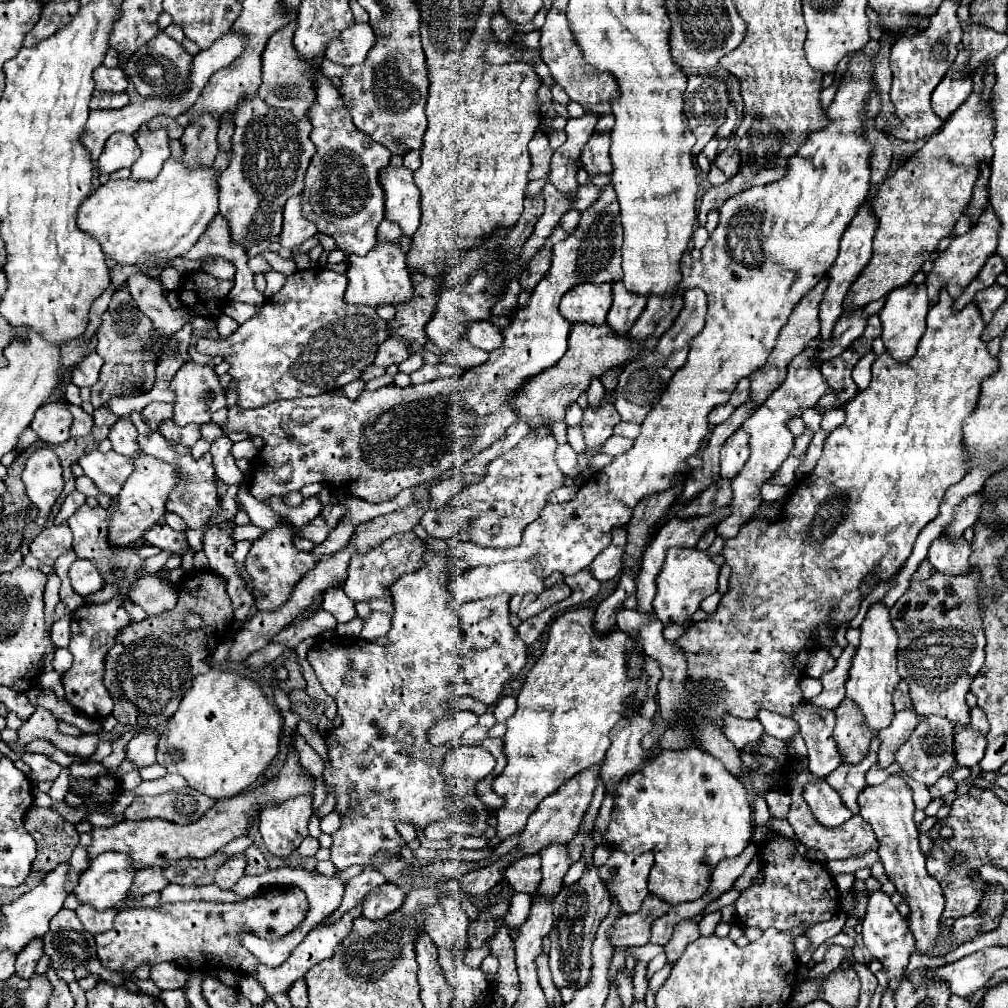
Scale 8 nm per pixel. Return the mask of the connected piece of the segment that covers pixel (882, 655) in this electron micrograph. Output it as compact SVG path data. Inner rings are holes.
M872 603L864 623L860 625L860 645L850 667L850 679L846 681L846 697L854 699L860 705L862 713L866 715L868 727L874 731L888 727L894 715L892 693L896 683L900 681L900 675L896 671L896 651L898 631L890 621L890 609L884 603Z

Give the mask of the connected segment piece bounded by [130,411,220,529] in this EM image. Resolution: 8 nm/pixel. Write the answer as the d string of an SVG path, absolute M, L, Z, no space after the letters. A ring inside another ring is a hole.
M140 411L130 413L132 423L136 423L138 429L138 439L140 439L140 453L156 457L168 465L174 465L178 471L178 481L172 493L168 495L166 501L166 511L180 515L190 529L200 529L206 525L206 521L220 511L218 505L218 493L216 493L216 481L214 481L214 467L212 467L212 455L204 453L202 457L192 457L190 447L184 447L180 443L164 439L158 431L150 431L150 427L144 423Z

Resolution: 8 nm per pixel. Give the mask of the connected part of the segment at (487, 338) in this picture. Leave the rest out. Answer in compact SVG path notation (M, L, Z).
M470 321L466 325L466 339L484 351L492 351L494 347L500 347L502 335L498 335L498 327L494 327L492 321Z

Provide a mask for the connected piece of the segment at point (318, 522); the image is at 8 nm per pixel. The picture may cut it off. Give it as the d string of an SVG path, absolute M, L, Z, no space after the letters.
M322 517L312 519L302 531L298 531L298 537L304 537L304 539L312 541L314 545L322 543L328 535L330 535L330 529L328 529L328 525L326 525L326 521Z

